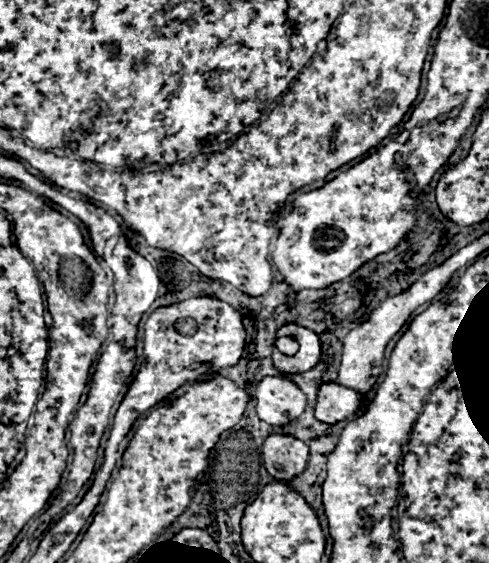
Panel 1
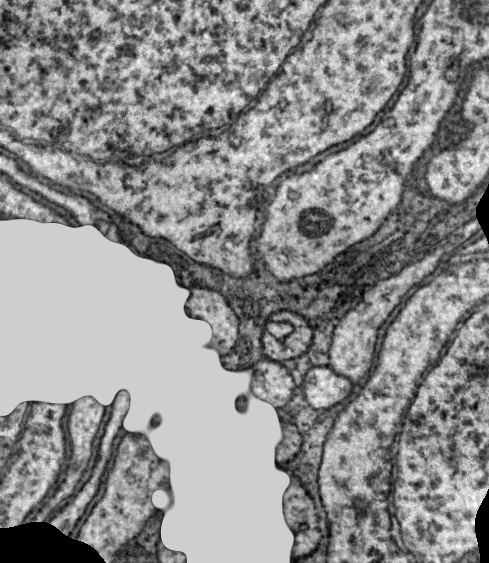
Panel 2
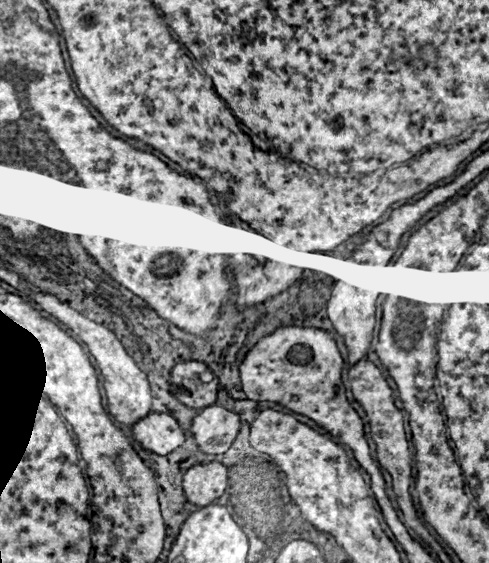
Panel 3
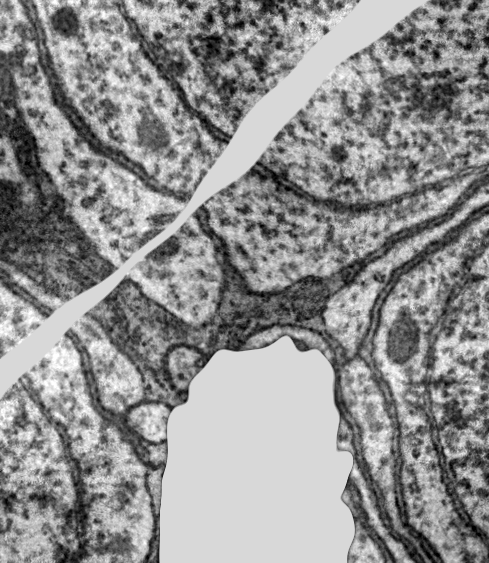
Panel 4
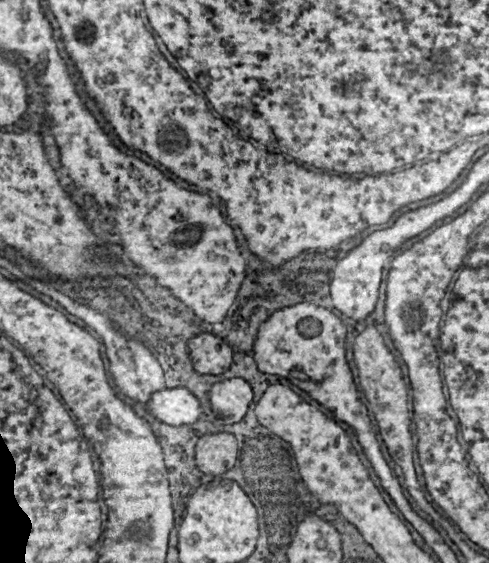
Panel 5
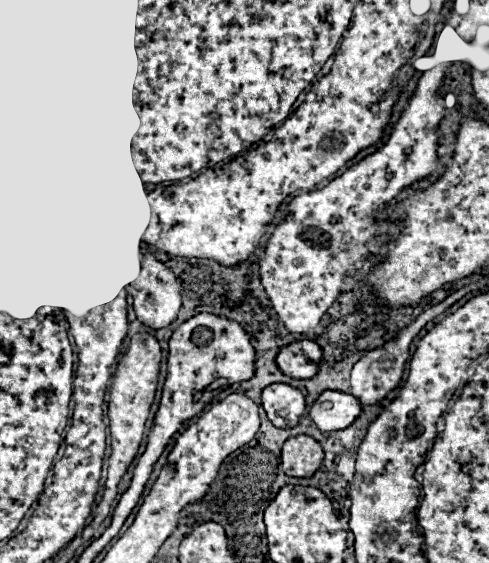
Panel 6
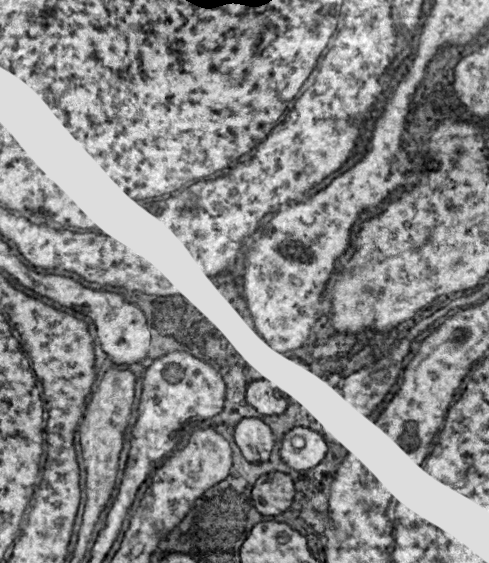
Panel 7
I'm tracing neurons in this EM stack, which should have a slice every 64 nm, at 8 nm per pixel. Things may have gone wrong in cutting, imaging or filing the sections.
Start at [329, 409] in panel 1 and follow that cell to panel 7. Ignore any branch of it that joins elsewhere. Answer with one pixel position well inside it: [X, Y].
[314, 447]

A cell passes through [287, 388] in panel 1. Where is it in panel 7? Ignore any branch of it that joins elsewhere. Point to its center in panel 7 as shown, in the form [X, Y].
[256, 439]

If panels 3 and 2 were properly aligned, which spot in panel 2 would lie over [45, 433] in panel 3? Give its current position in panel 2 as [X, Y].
[436, 397]

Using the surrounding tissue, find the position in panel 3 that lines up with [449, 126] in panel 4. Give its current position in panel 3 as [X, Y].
[450, 78]

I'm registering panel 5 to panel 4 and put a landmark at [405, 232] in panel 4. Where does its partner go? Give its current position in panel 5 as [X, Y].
[411, 203]

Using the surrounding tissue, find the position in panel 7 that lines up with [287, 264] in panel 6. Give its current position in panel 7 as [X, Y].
[275, 281]

